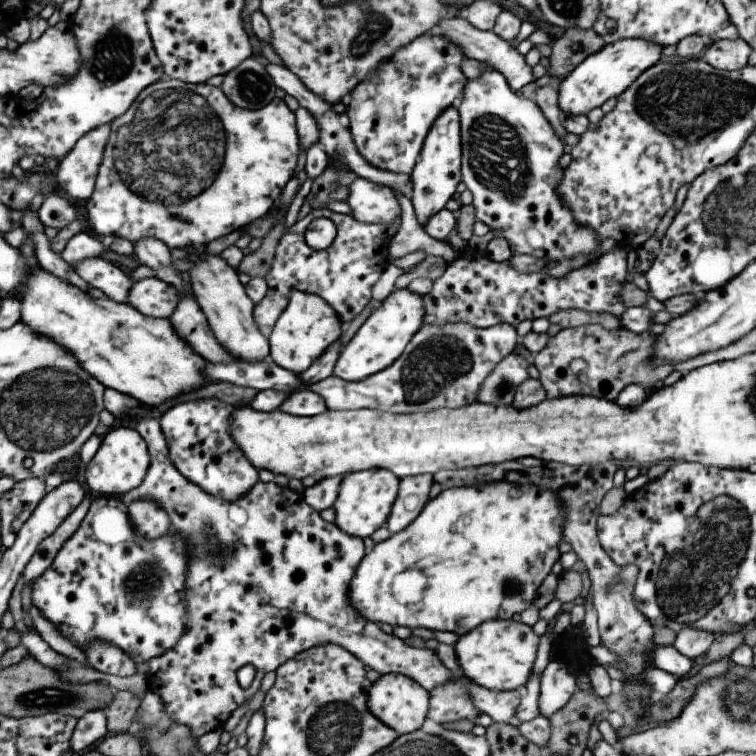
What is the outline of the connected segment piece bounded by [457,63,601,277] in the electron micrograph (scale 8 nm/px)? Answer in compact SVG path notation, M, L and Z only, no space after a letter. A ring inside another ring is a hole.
M482 63L484 72L480 78L468 79L464 86L462 94L462 104L458 106L458 113L461 125L461 144L462 144L462 157L461 157L461 182L466 185L474 196L473 206L475 209L475 218L477 221L481 221L488 225L492 231L496 231L496 237L500 236L506 238L506 241L510 244L513 253L518 255L533 255L539 259L544 259L547 264L544 267L546 271L552 277L565 276L569 271L573 269L580 269L590 261L595 261L600 254L596 252L599 248L601 241L597 238L597 235L587 227L580 227L573 218L573 215L569 212L567 207L562 205L559 195L557 194L557 186L563 176L563 168L559 166L559 160L563 156L564 142L561 140L552 129L552 126L548 123L548 120L544 117L541 109L534 101L526 99L520 92L513 92L510 86L507 86L505 77L494 69L489 63Z

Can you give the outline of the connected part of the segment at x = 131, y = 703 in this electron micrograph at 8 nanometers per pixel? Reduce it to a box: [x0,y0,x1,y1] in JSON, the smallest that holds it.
[105,690,140,734]

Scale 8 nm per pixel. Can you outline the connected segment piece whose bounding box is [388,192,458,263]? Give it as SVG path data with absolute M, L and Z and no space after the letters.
M396 192L396 201L401 211L401 226L388 246L390 262L417 251L426 255L441 257L447 263L458 259L448 241L431 238L417 222L410 197Z

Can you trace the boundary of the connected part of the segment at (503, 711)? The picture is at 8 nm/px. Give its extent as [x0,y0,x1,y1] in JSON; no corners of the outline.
[468,684,527,723]

